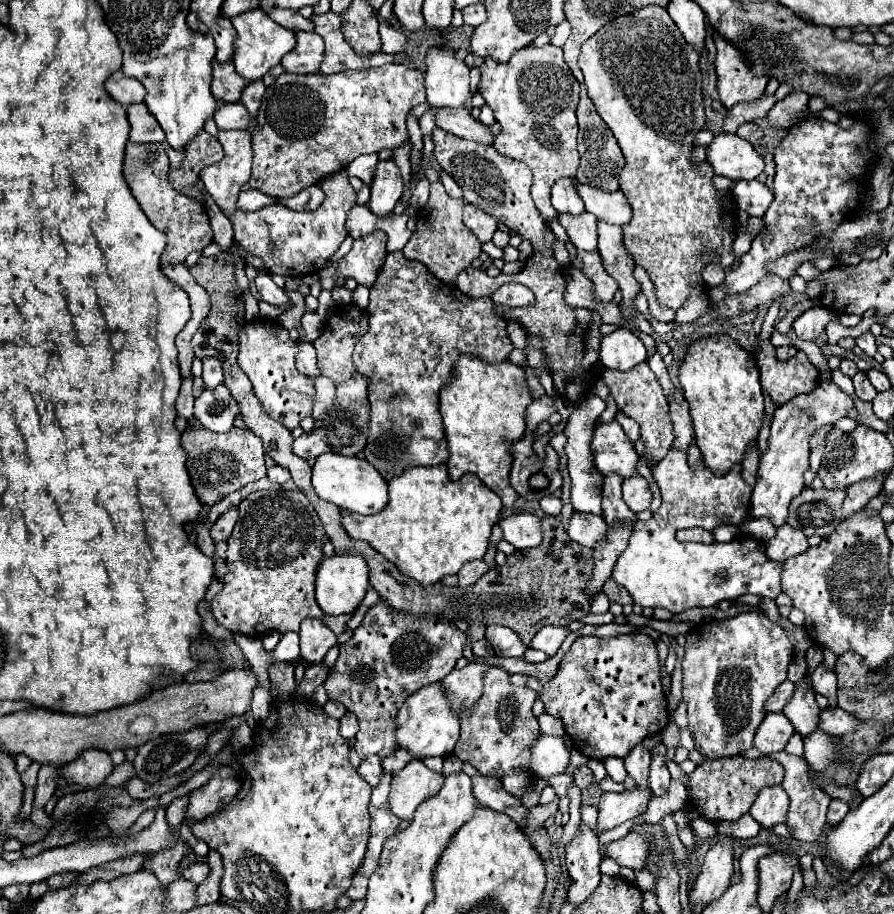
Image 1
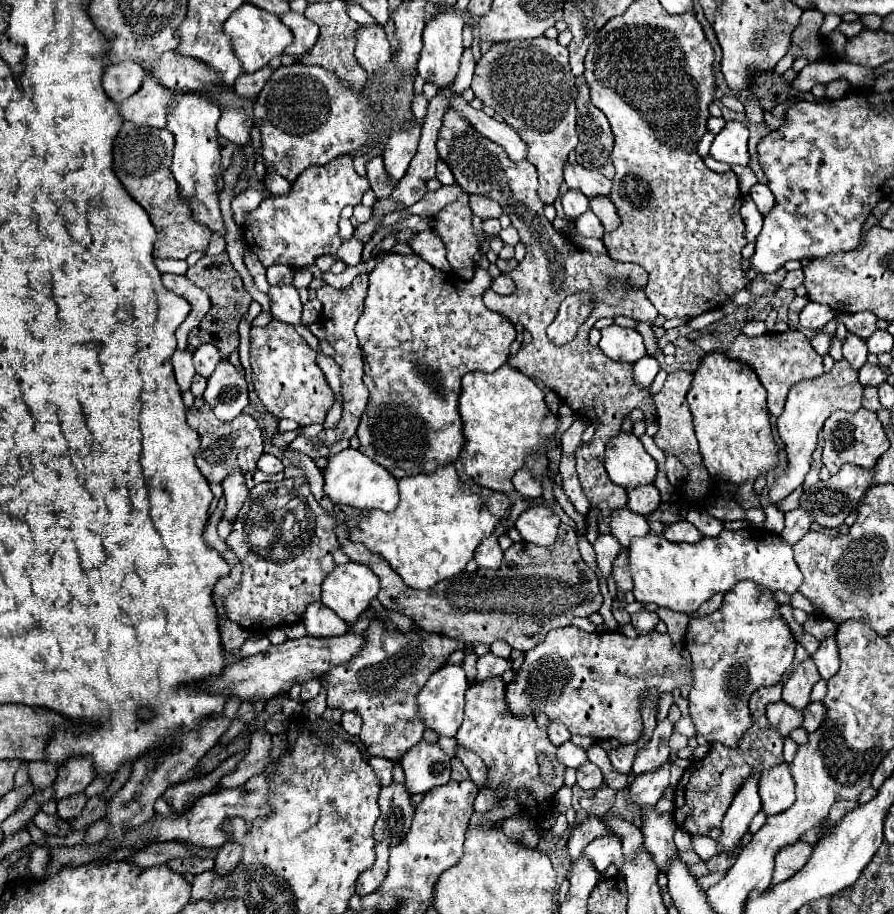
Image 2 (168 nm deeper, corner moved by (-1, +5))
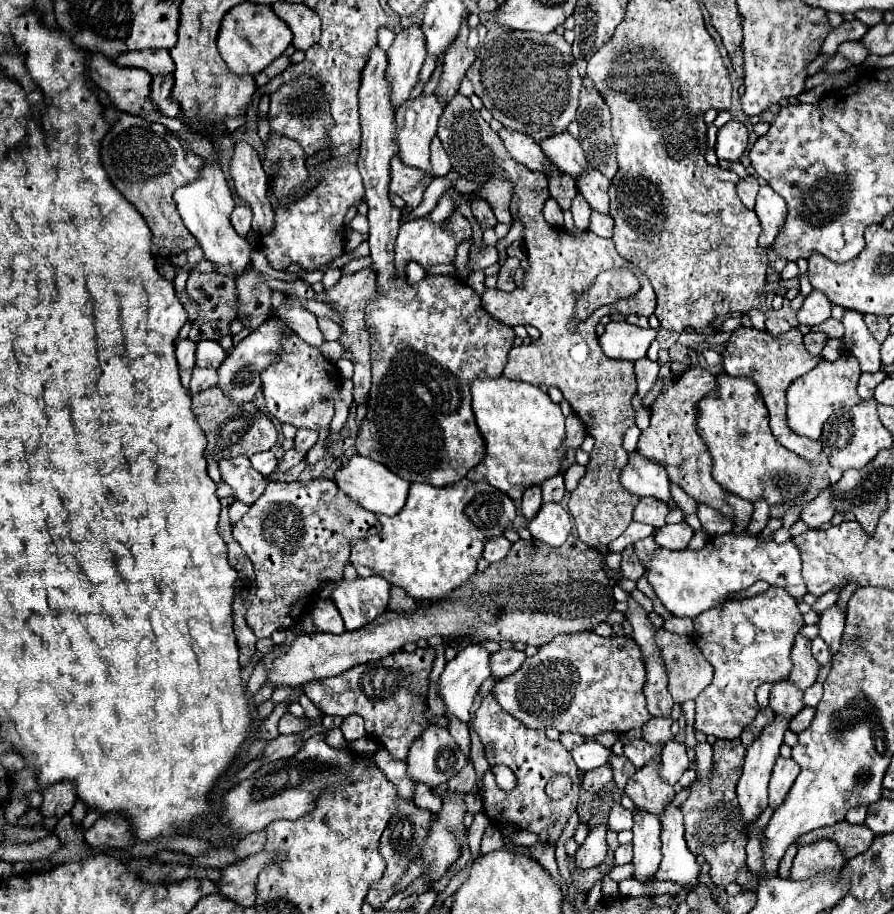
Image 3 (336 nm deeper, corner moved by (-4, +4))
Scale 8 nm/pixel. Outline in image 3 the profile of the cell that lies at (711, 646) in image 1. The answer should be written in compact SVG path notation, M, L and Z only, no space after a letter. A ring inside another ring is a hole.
M769 587L765 593L757 597L727 601L723 607L705 611L703 615L699 615L699 619L693 621L695 621L693 641L715 669L715 677L711 685L707 685L701 691L701 695L695 699L697 703L695 729L707 735L715 735L717 739L735 739L759 713L759 705L755 701L755 689L765 681L775 683L777 679L783 679L791 673L789 655L791 655L795 631L803 627L803 615L797 609L797 601L791 595L787 595L787 591L783 591L781 587Z

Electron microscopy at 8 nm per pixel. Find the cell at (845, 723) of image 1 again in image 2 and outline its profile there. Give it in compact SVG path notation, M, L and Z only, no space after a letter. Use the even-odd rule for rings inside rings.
M810 702L808 704L808 708L804 710L804 728L808 730L808 732L814 732L814 730L818 730L820 728L820 724L824 722L824 718L826 718L826 706L822 704L822 702Z

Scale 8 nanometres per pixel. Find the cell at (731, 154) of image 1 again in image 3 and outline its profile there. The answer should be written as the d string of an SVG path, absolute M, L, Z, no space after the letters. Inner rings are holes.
M729 121L717 131L717 157L727 159L727 161L739 161L743 149L747 147L747 129L739 121Z

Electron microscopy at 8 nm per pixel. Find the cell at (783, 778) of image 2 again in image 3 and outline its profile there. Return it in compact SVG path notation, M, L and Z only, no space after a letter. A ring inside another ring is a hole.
M779 757L775 767L773 767L773 775L771 775L771 783L769 783L769 805L773 809L777 809L785 795L789 793L789 789L793 787L797 775L799 775L799 765L793 759L785 759Z

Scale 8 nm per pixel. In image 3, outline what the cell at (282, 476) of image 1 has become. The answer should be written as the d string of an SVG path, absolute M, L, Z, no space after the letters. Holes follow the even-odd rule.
M263 451L263 453L253 455L253 457L251 457L251 463L253 463L253 467L255 467L259 473L263 473L265 477L269 477L271 471L275 471L275 465L277 465L279 461L275 459L275 455L273 455L271 451Z

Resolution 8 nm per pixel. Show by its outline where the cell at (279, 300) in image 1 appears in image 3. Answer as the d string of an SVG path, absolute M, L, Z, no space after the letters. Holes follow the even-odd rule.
M287 299L277 311L275 311L275 315L281 319L281 321L285 321L291 329L293 329L293 333L297 333L305 343L309 343L311 347L319 347L319 345L323 345L325 343L325 337L323 337L323 333L321 333L321 329L319 329L319 323L317 323L317 317L311 313L311 311L307 311L307 309L303 309L303 305L297 301L297 299Z

